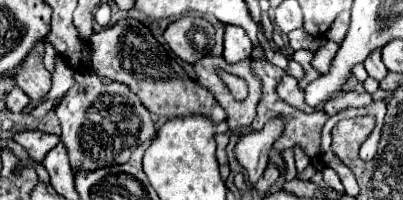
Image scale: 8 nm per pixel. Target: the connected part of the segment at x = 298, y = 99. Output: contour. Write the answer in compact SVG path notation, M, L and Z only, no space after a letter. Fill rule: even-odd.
M286 74L286 76L280 80L280 84L278 84L278 94L280 94L280 98L282 98L286 104L296 106L296 108L300 108L300 110L304 110L304 112L312 112L312 108L308 108L308 106L304 104L304 94L302 94L302 90L300 90L300 86L298 86L298 80L296 80L294 76Z

